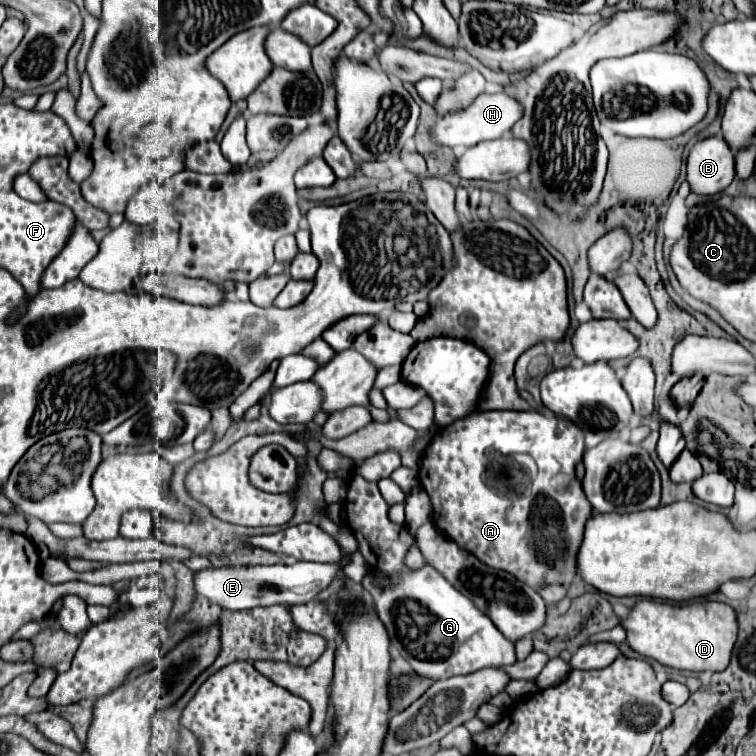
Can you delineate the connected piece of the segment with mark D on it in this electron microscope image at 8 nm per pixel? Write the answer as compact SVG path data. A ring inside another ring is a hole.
M653 599L637 601L627 617L621 619L627 643L633 651L647 659L655 659L667 667L683 671L723 671L737 639L735 611L717 601L695 601L687 605L657 603Z

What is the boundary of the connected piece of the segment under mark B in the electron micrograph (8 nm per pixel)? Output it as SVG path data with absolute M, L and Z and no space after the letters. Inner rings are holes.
M719 135L695 143L687 157L687 181L693 193L721 193L735 177L733 151Z

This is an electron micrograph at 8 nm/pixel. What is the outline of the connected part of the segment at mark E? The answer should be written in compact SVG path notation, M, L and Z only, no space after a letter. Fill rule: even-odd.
M345 559L339 565L329 563L307 563L299 561L295 565L223 565L209 567L193 573L193 593L205 597L209 603L219 605L229 611L247 611L255 607L271 605L301 605L313 601L315 595L329 587L337 571L343 567Z

